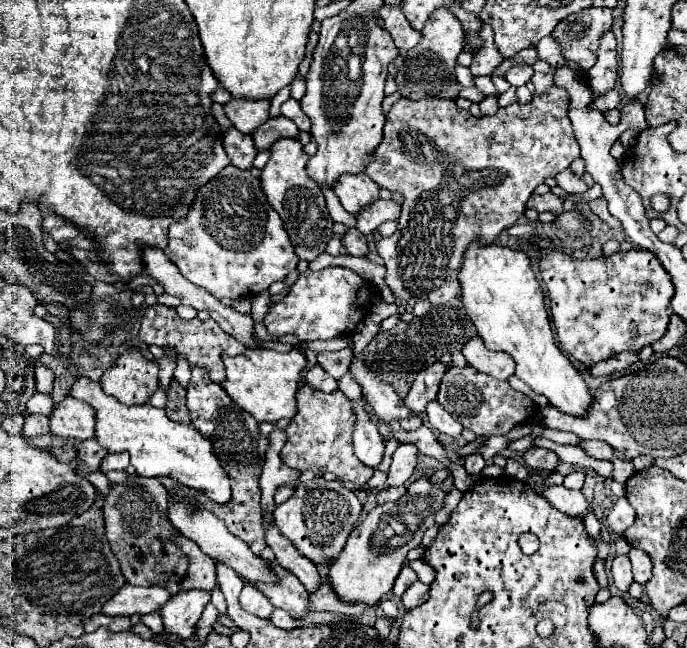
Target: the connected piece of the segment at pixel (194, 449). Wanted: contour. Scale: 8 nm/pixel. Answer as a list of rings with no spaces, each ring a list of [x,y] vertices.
[[[78,378],[70,388],[70,396],[88,402],[96,410],[96,438],[108,452],[130,452],[132,466],[142,478],[168,476],[182,486],[200,490],[216,504],[228,504],[232,500],[228,474],[222,468],[214,448],[206,436],[196,432],[188,424],[172,422],[164,410],[150,404],[126,406],[120,404],[114,396],[104,394],[100,384]]]

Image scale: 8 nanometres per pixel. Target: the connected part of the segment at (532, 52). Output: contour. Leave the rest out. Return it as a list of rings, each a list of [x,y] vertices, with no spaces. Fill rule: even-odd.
[[[528,48],[528,50],[520,50],[516,56],[512,56],[512,58],[508,58],[498,70],[496,70],[496,74],[500,74],[502,72],[502,76],[504,76],[504,72],[510,68],[510,66],[516,66],[516,64],[530,64],[530,66],[534,66],[538,62],[538,52],[536,52],[536,48]]]

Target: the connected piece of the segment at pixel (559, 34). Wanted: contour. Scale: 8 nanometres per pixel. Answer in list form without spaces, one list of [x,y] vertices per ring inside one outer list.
[[[588,8],[572,16],[572,20],[562,20],[552,36],[560,42],[564,58],[590,70],[598,58],[600,36],[612,28],[612,22],[610,8]]]

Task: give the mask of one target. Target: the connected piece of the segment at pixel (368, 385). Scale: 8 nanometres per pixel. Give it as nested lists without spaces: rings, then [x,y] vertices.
[[[362,358],[352,360],[350,376],[354,382],[360,384],[364,396],[368,398],[374,412],[380,416],[382,422],[390,424],[392,420],[402,420],[410,416],[410,410],[404,406],[402,398],[394,392],[394,388],[380,378],[376,378],[364,364]]]

